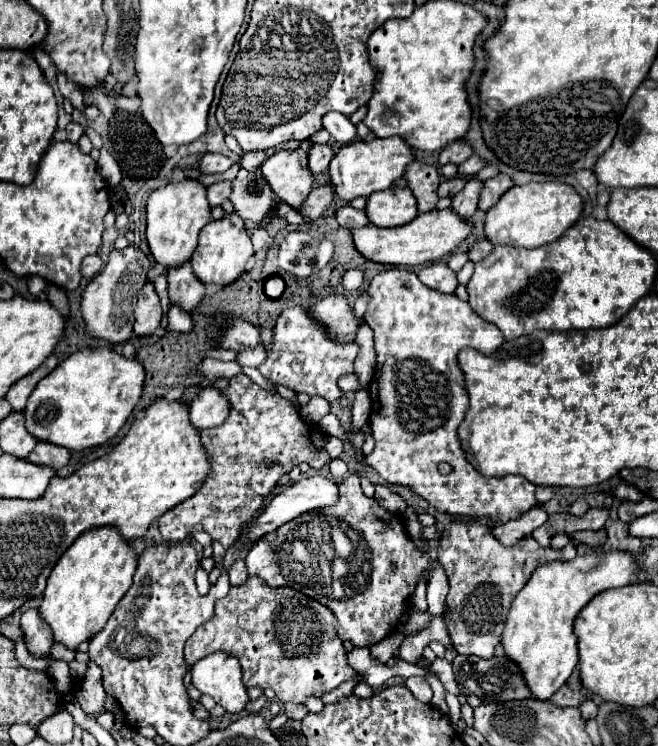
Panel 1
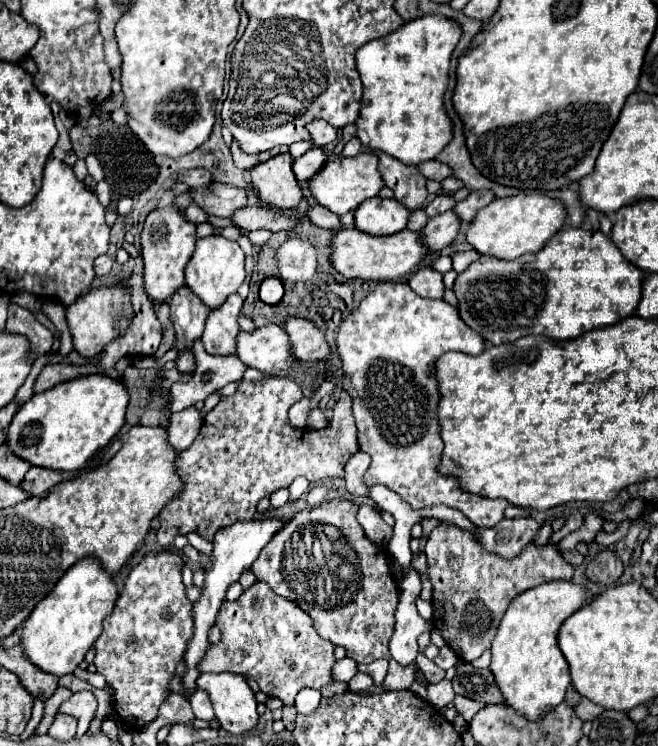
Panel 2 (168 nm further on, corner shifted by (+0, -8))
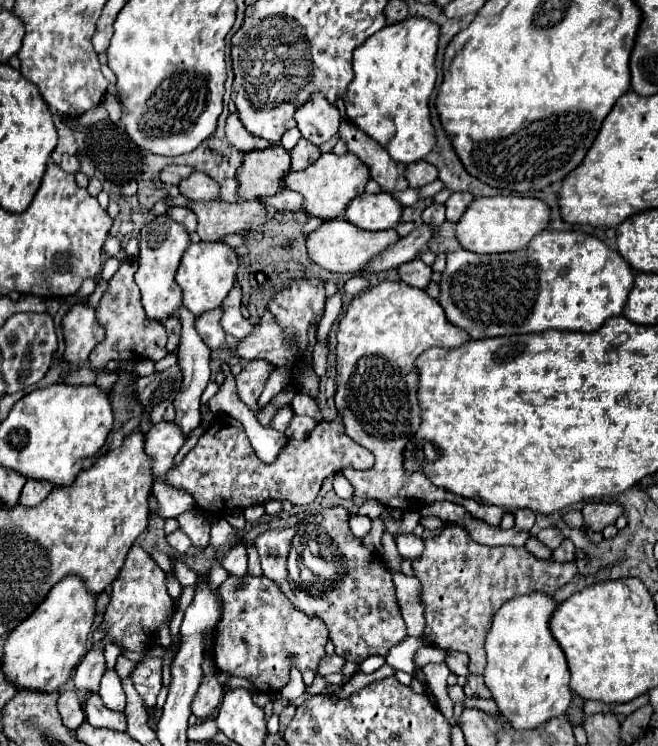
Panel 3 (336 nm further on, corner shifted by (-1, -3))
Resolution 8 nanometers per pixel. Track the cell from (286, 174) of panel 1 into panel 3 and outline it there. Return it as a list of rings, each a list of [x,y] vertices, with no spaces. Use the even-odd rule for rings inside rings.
[[[272,145],[264,151],[250,151],[244,155],[238,171],[238,197],[262,199],[272,197],[282,189],[284,173],[290,171],[290,153],[282,145]]]

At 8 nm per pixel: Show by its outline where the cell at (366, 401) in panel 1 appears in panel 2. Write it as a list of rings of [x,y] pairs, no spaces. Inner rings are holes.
[[[267,376],[263,382],[239,380],[237,392],[229,398],[221,398],[221,402],[205,416],[203,428],[195,442],[177,454],[175,472],[183,482],[183,490],[173,500],[169,500],[167,508],[163,508],[159,514],[161,528],[157,532],[157,540],[163,548],[167,548],[177,534],[197,532],[205,540],[211,540],[219,528],[231,526],[237,520],[253,520],[257,502],[261,498],[269,498],[279,488],[289,488],[297,476],[307,478],[311,484],[345,476],[343,468],[347,460],[359,452],[355,418],[351,416],[351,396],[341,392],[332,420],[321,430],[293,428],[287,422],[287,410],[301,398],[301,388],[285,376]]]

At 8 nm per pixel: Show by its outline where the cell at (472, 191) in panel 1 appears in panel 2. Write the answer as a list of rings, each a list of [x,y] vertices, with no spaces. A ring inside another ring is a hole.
[[[449,210],[431,218],[421,228],[421,242],[427,246],[429,252],[439,252],[455,240],[457,232],[459,232],[459,220],[455,212]]]

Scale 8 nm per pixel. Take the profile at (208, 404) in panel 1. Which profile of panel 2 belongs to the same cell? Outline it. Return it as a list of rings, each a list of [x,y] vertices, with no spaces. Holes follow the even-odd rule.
[[[187,408],[183,412],[171,414],[167,426],[167,442],[173,446],[175,452],[183,452],[199,434],[201,424],[203,418],[195,408]]]

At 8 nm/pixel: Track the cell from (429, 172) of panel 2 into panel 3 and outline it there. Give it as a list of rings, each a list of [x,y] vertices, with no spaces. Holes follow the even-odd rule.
[[[416,161],[406,167],[406,179],[410,187],[424,187],[438,179],[438,169],[428,161]]]

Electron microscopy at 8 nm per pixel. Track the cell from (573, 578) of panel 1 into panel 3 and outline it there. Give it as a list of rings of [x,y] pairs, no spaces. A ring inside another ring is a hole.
[[[536,591],[532,595],[510,599],[492,619],[486,637],[488,663],[484,681],[498,705],[498,711],[514,729],[534,729],[544,721],[562,715],[572,701],[566,657],[550,633],[550,617],[556,609],[558,603],[552,595],[540,595]]]

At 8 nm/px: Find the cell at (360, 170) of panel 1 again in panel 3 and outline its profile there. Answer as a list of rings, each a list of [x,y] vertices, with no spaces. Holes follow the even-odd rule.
[[[322,153],[320,159],[316,163],[312,163],[310,167],[306,167],[302,171],[286,173],[284,185],[292,191],[298,191],[304,197],[304,209],[310,215],[322,217],[322,219],[336,219],[346,211],[348,203],[354,197],[364,193],[368,179],[370,179],[368,165],[362,163],[360,159],[356,159],[356,155],[352,155],[352,153],[344,153],[344,155]]]

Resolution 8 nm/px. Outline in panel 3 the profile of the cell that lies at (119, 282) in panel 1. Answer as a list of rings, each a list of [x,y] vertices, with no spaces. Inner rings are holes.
[[[86,301],[76,303],[62,319],[64,327],[64,359],[74,365],[82,367],[88,361],[92,349],[104,339],[104,327],[96,319],[96,309],[92,309]]]

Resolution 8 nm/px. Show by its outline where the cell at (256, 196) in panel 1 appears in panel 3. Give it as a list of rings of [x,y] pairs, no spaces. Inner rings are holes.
[[[194,171],[178,187],[180,187],[180,193],[192,201],[218,201],[220,199],[220,185],[212,177],[200,171]]]

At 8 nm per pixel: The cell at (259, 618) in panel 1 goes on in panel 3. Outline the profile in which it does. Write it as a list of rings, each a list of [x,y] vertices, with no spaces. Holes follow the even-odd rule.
[[[228,577],[222,583],[222,619],[216,625],[214,657],[216,667],[230,675],[246,677],[262,693],[280,691],[288,685],[288,655],[296,655],[300,671],[318,673],[320,659],[326,655],[328,631],[320,619],[304,615],[268,577]]]

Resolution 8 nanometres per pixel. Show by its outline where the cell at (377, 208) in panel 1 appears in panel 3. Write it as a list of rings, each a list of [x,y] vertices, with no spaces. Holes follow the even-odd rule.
[[[380,191],[376,195],[362,193],[348,205],[344,217],[360,229],[382,231],[392,229],[402,219],[402,205],[388,193]]]

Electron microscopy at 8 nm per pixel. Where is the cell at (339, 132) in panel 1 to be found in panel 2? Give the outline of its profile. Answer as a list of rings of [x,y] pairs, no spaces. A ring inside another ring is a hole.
[[[313,120],[311,124],[307,124],[305,126],[307,128],[307,132],[311,134],[311,142],[315,144],[315,146],[325,146],[325,144],[331,144],[331,142],[335,142],[335,138],[337,138],[337,128],[333,128],[331,124],[327,124],[325,120]]]

